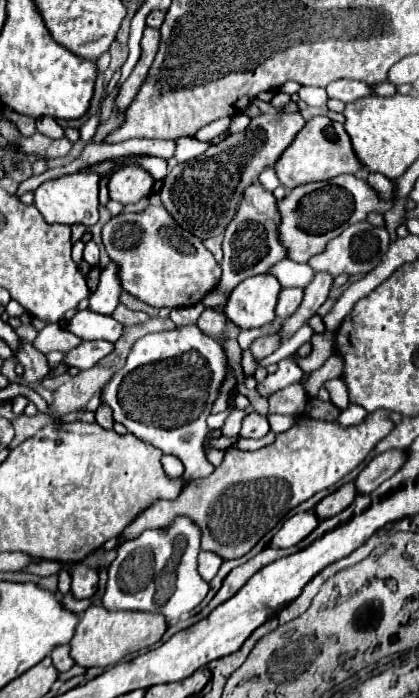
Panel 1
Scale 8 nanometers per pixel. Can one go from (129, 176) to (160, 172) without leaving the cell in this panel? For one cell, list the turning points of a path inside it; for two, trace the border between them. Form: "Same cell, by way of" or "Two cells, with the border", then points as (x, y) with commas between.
Two cells, with the border (124, 165), (140, 165), (153, 177)

